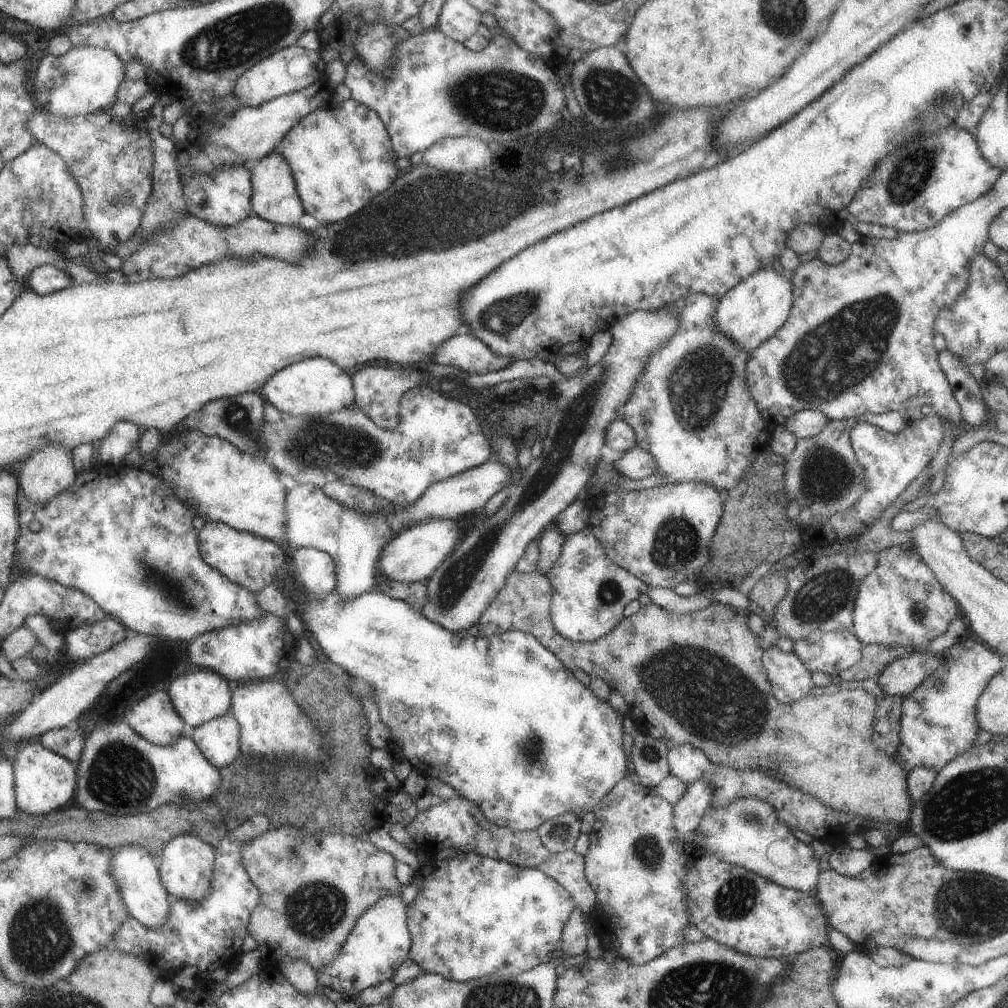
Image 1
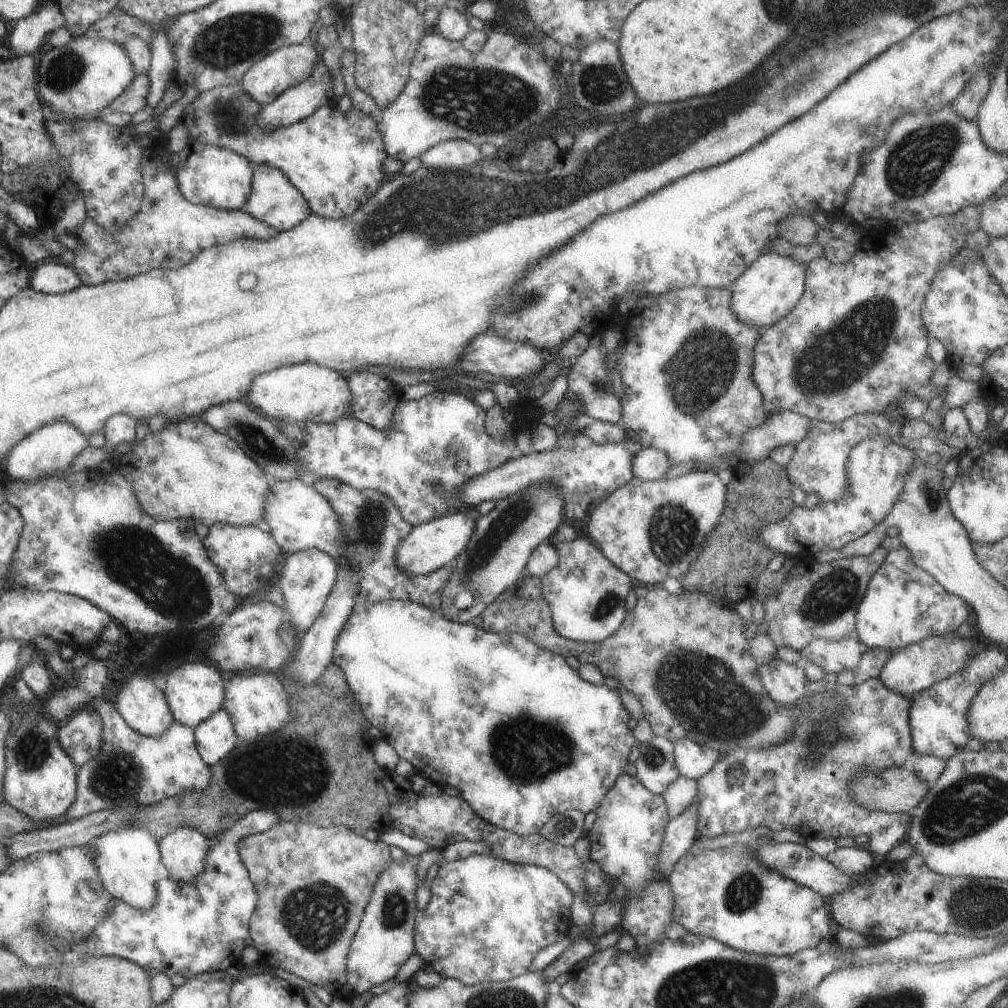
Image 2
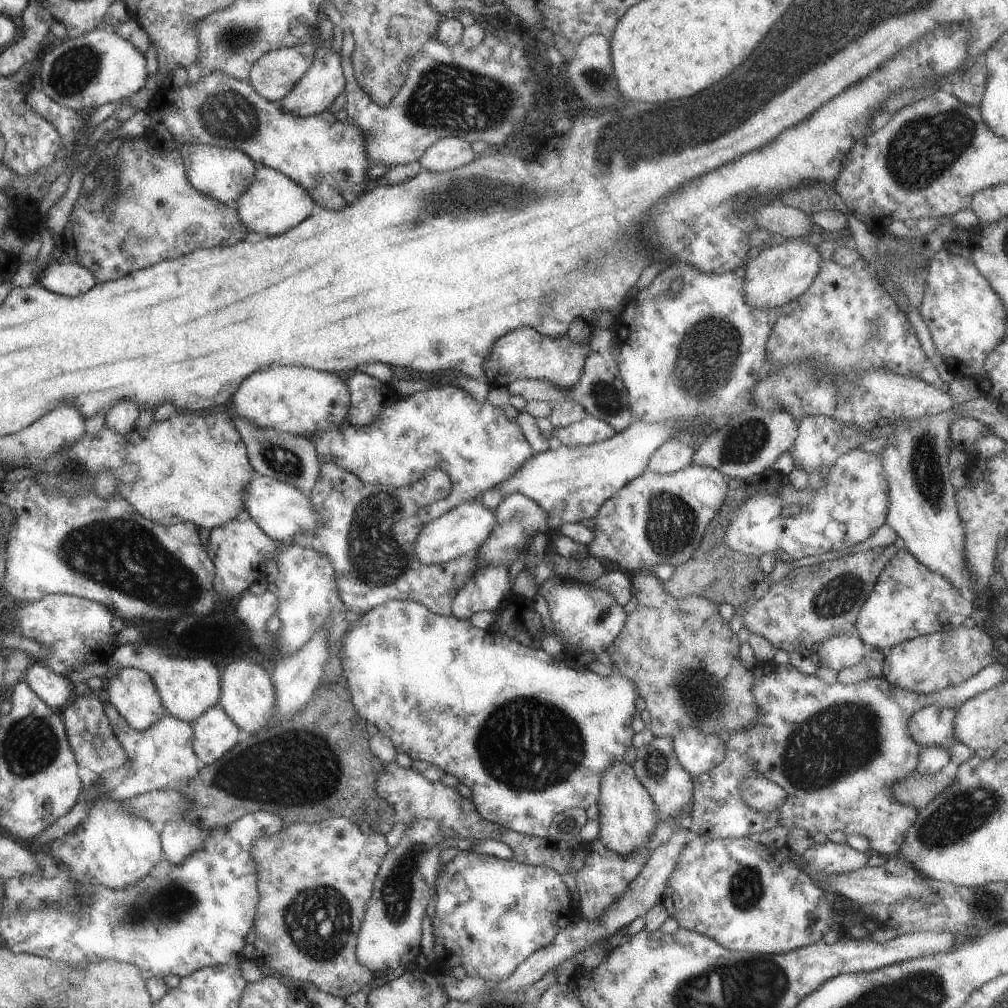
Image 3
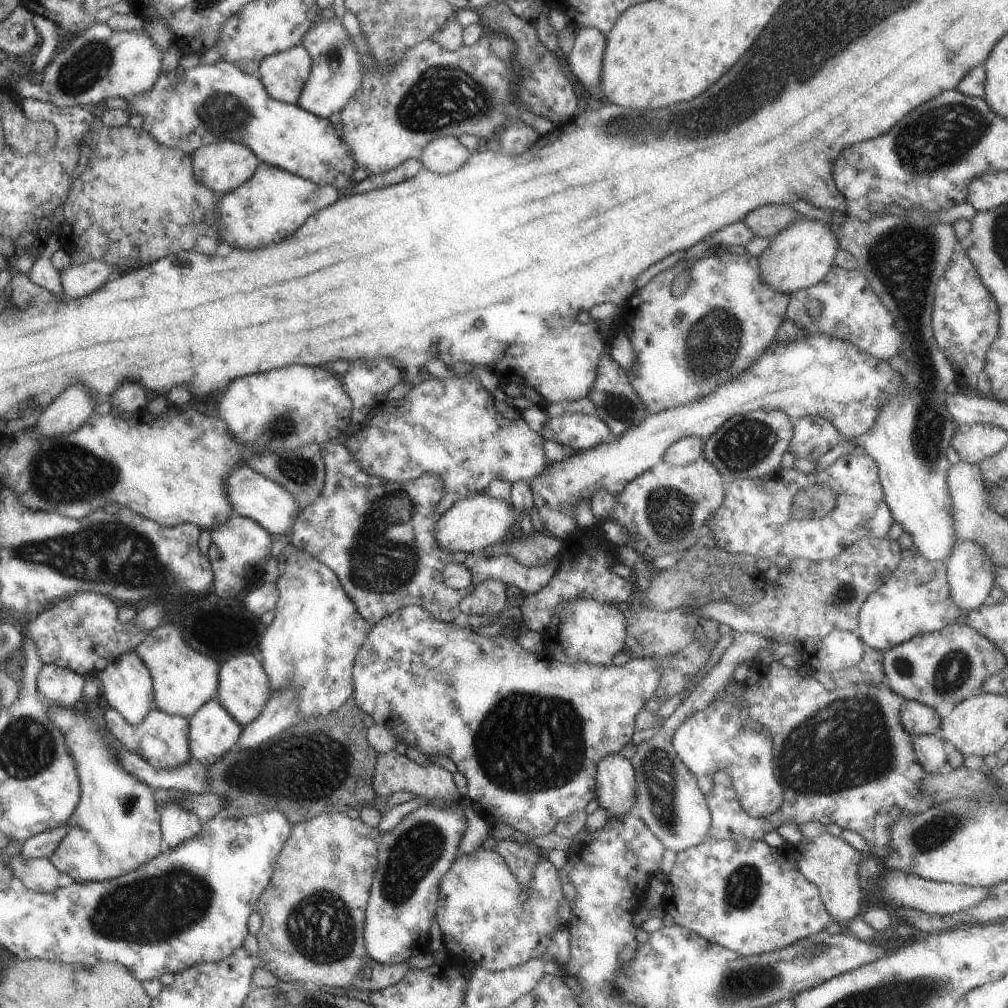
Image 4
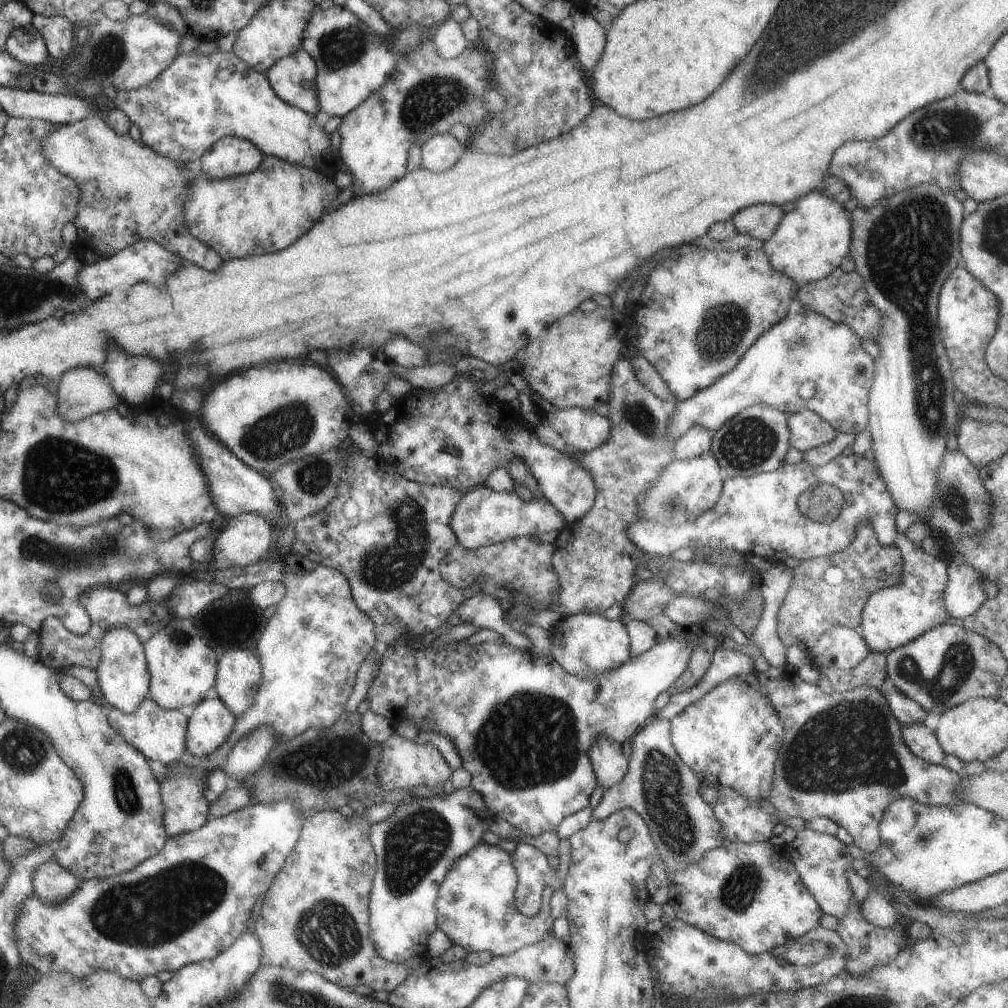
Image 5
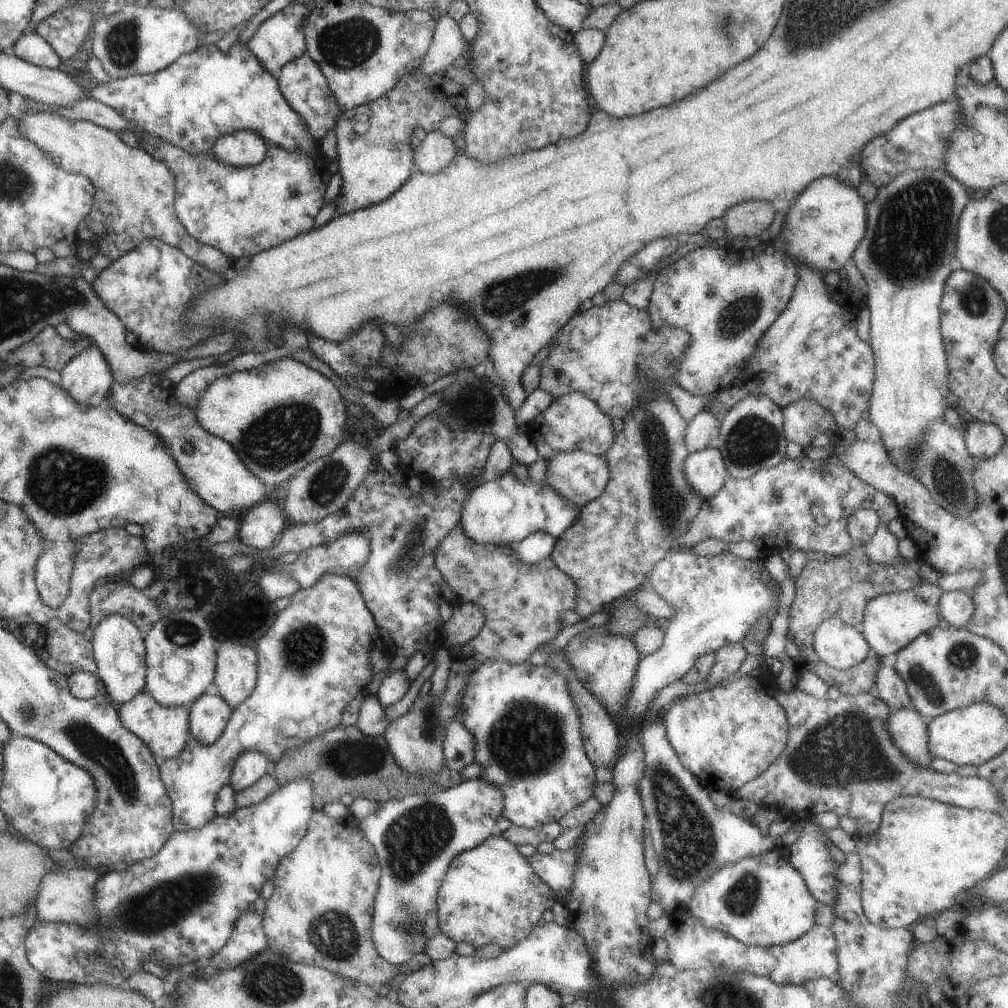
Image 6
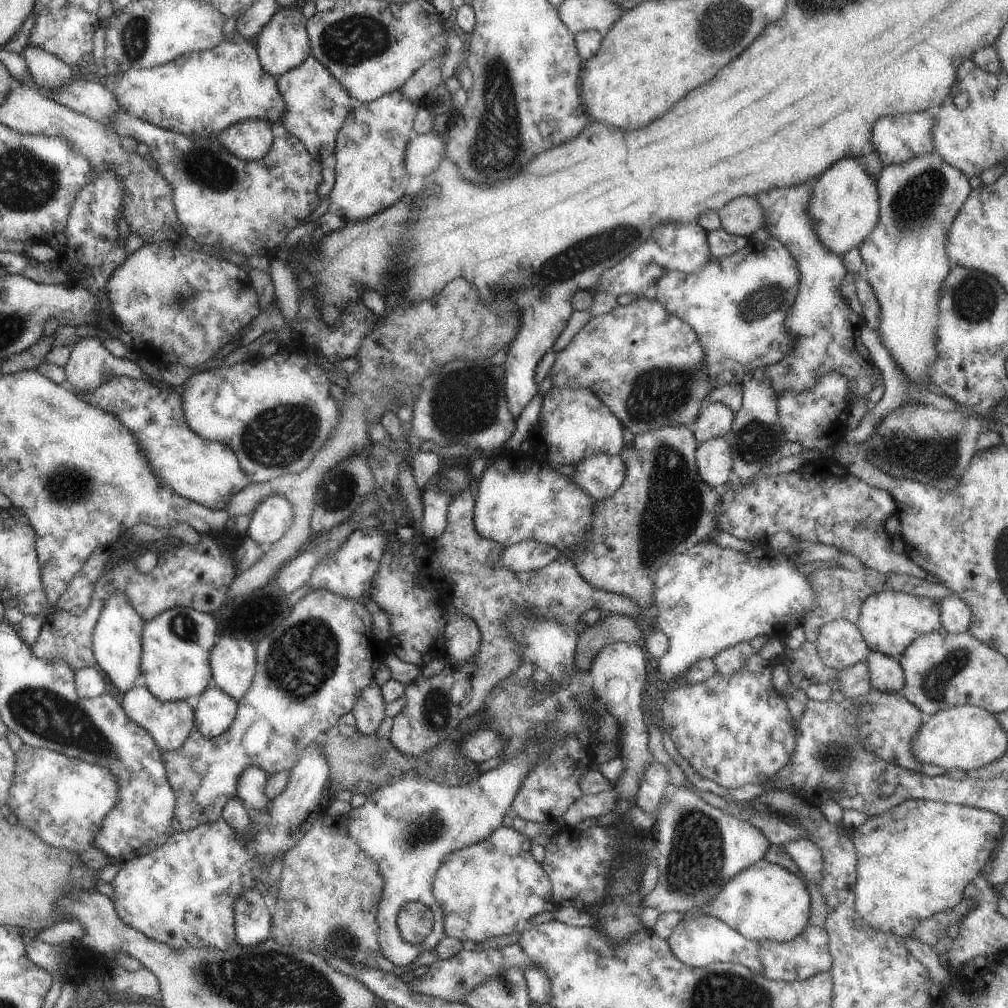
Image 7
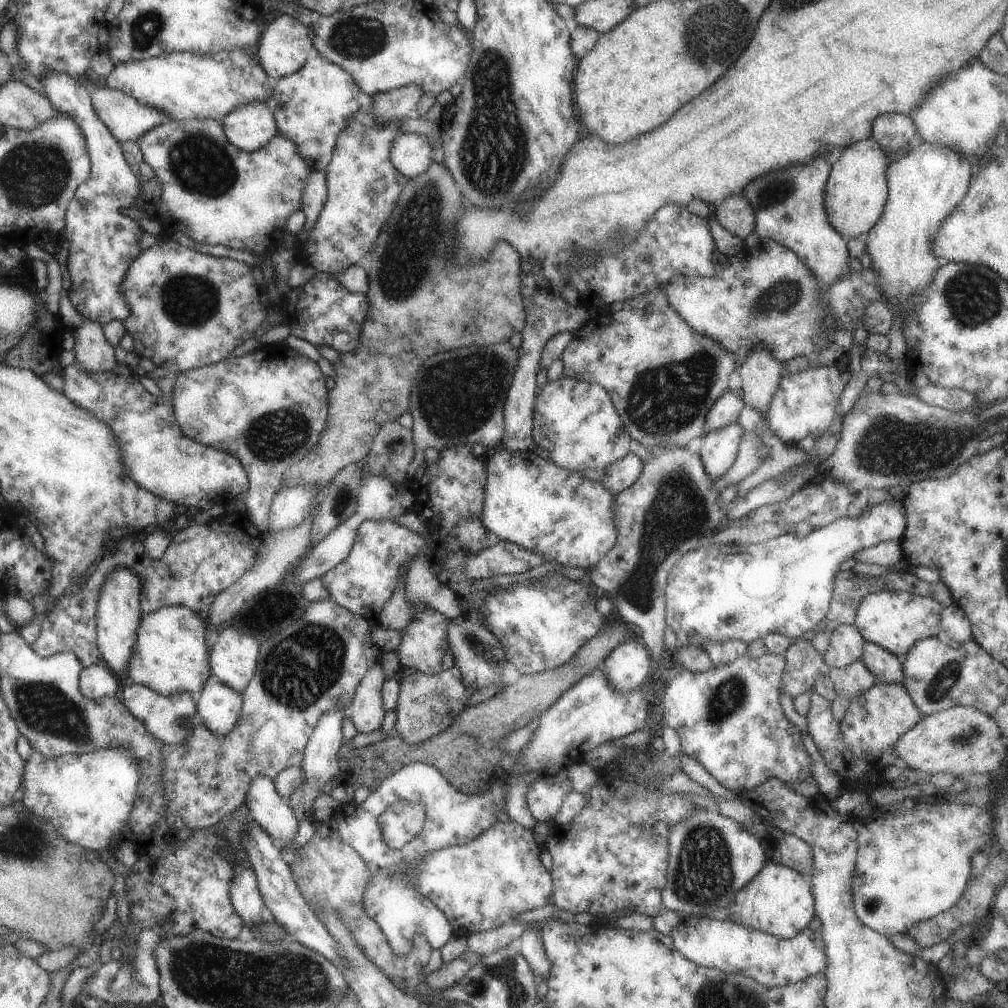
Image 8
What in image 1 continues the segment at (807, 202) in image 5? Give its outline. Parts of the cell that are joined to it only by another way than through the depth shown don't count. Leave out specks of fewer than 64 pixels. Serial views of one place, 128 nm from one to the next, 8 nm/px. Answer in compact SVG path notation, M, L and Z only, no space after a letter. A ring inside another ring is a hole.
M759 268L718 299L713 324L721 336L729 338L750 353L785 322L791 308L791 292L793 286L790 278L772 268Z

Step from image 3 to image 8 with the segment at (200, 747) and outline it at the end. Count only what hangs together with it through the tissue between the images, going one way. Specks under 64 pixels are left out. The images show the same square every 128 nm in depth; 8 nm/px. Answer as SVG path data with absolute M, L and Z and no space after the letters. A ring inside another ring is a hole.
M207 677L195 702L196 718L211 734L227 734L239 720L241 702L240 692L235 692L227 684L211 682Z

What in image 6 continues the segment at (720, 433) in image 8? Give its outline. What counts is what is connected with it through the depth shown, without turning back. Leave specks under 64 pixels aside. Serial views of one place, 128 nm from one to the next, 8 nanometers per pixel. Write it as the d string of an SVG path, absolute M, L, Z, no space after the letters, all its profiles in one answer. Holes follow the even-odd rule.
M709 444L697 452L688 454L686 460L683 460L683 476L701 498L709 500L717 494L727 478L721 453Z

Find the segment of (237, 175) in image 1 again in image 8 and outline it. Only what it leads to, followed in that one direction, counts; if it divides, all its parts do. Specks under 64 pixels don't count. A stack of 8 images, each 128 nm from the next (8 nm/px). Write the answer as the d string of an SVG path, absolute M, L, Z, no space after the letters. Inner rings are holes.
M251 100L235 106L222 120L223 136L227 142L246 153L263 148L276 135L271 103Z

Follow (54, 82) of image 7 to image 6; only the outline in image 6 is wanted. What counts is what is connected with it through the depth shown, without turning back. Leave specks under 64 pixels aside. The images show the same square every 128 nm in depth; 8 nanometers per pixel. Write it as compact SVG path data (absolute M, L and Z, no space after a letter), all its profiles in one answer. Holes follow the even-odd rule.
M35 32L21 34L11 46L11 52L19 60L41 68L57 69L60 63L55 51Z

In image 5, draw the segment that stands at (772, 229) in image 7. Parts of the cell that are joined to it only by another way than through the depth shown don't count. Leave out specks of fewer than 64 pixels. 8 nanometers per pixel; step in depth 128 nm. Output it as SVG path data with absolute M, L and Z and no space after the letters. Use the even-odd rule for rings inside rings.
M793 304L792 308L789 309L789 312L785 313L785 316L781 318L777 324L774 324L767 330L767 332L763 332L753 344L743 353L741 360L737 362L737 364L727 373L721 376L710 384L707 388L703 390L698 390L692 397L686 398L681 402L677 401L675 407L669 407L669 420L667 420L667 440L669 442L675 442L681 434L683 434L686 430L689 430L691 426L701 426L701 428L705 428L705 430L710 430L713 432L717 430L719 426L721 426L724 422L727 422L729 418L735 416L738 412L741 412L744 408L751 406L752 404L765 404L765 406L772 406L785 414L793 414L793 412L797 412L797 410L811 410L811 412L815 412L817 416L820 416L824 421L829 423L829 426L837 433L845 433L845 434L857 434L861 432L861 430L866 429L867 424L867 410L866 404L867 395L869 392L869 388L871 388L871 384L873 384L873 363L874 358L869 354L863 351L861 346L861 342L845 324L837 324L837 322L831 322L831 320L827 320L827 318L823 318L821 314L815 314L813 310L809 310L809 308L805 308L805 310L801 310L800 308L793 309L795 305ZM804 382L813 382L815 384L815 393L811 398L803 399L799 397L797 390L799 390L799 386L803 386Z

